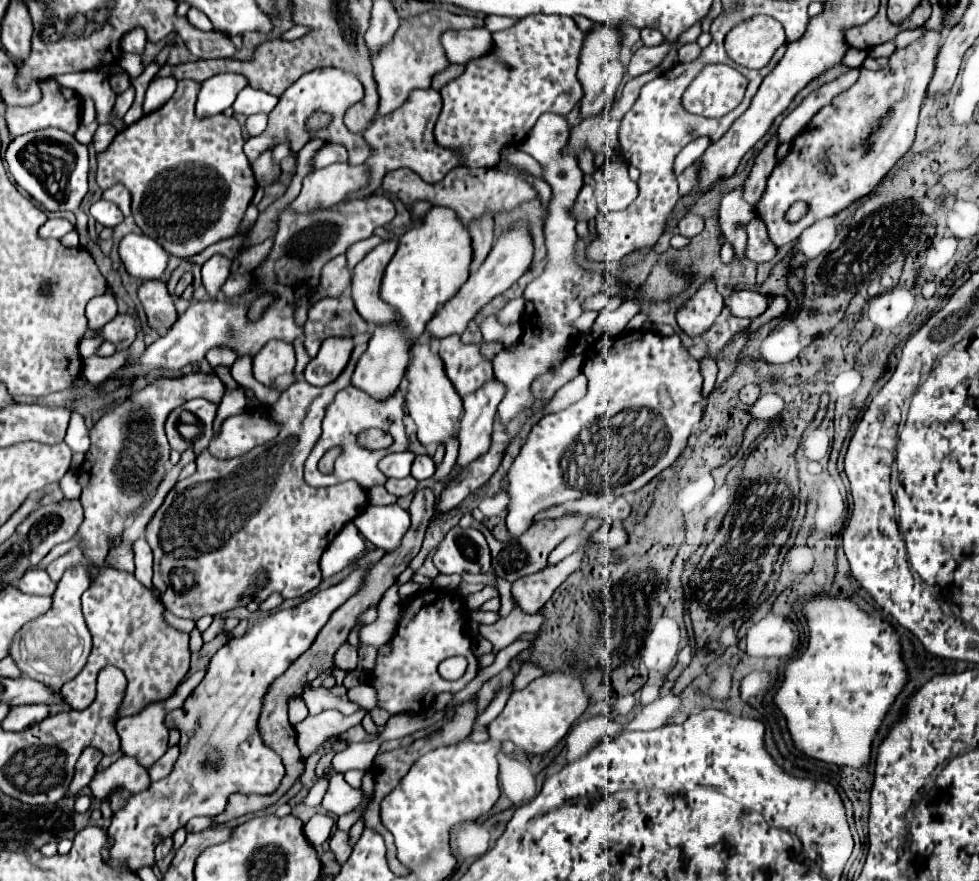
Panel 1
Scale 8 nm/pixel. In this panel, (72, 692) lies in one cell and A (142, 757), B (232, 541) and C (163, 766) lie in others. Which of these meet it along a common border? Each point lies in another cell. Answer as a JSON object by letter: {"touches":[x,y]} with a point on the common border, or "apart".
{"A":{"touches":[152,702]},"B":{"touches":[160,599]},"C":"apart"}

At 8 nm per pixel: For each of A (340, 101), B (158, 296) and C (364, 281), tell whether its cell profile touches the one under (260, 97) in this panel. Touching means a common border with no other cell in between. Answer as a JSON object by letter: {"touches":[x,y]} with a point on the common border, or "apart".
{"A":{"touches":[274,106]},"B":"apart","C":"apart"}

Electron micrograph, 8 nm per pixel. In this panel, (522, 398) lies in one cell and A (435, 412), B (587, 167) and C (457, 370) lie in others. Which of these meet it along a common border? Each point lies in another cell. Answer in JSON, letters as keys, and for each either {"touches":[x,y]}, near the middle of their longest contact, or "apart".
{"A":"apart","B":{"touches":[579,166]},"C":{"touches":[492,369]}}

